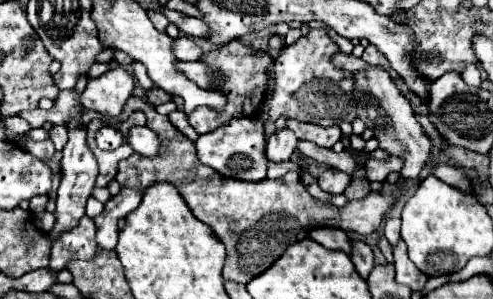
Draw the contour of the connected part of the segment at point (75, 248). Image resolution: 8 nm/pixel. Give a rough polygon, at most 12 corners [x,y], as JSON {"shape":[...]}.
{"shape":[[90,217],[60,233],[52,243],[50,269],[68,261],[92,261],[98,253]]}

